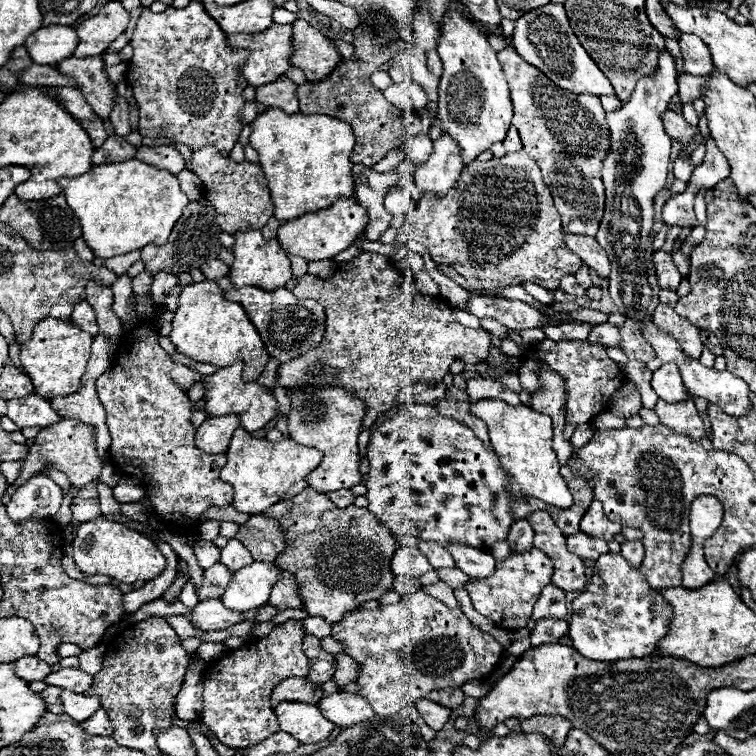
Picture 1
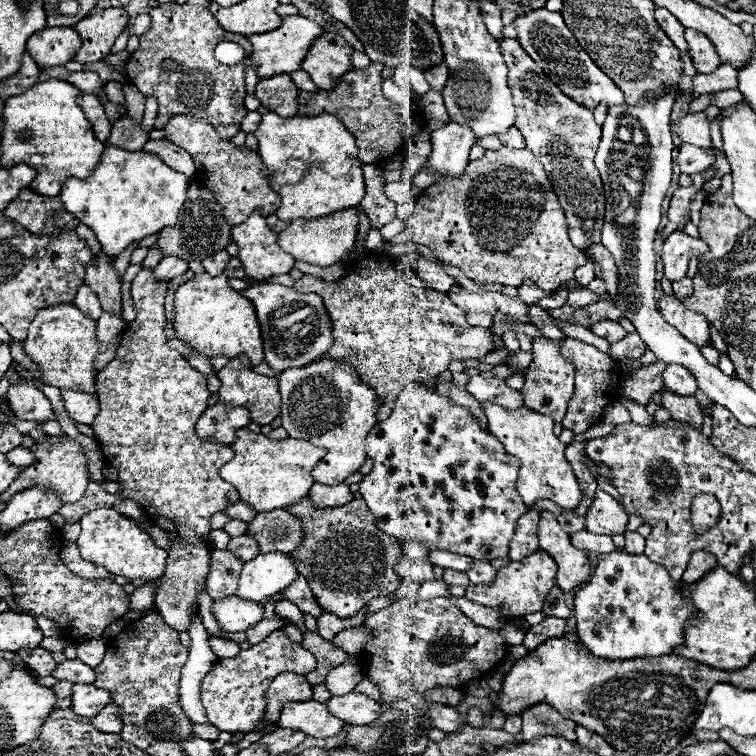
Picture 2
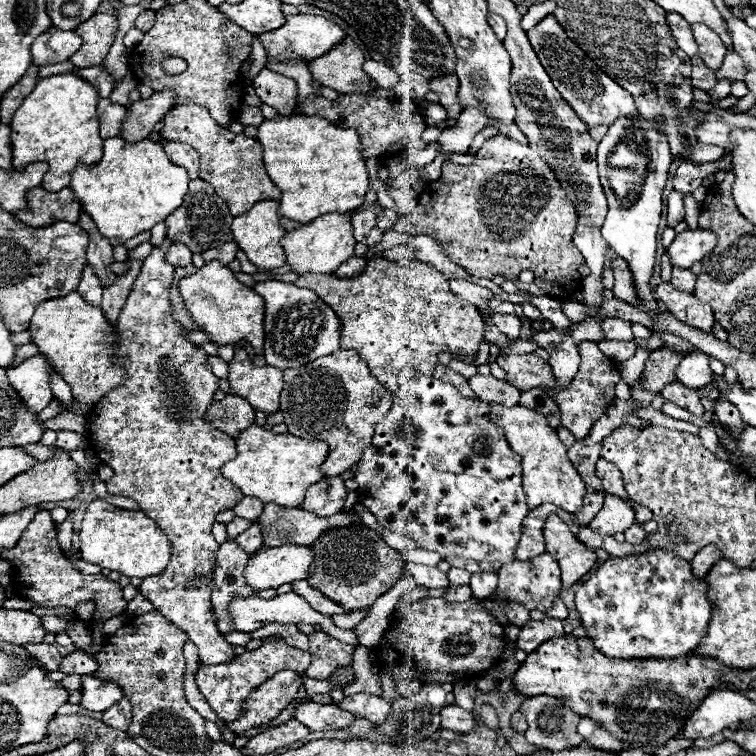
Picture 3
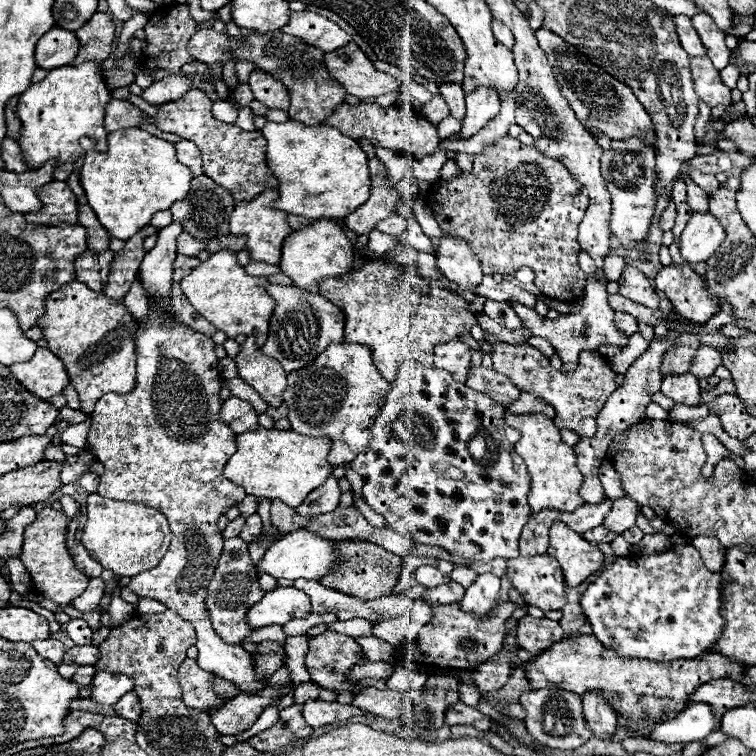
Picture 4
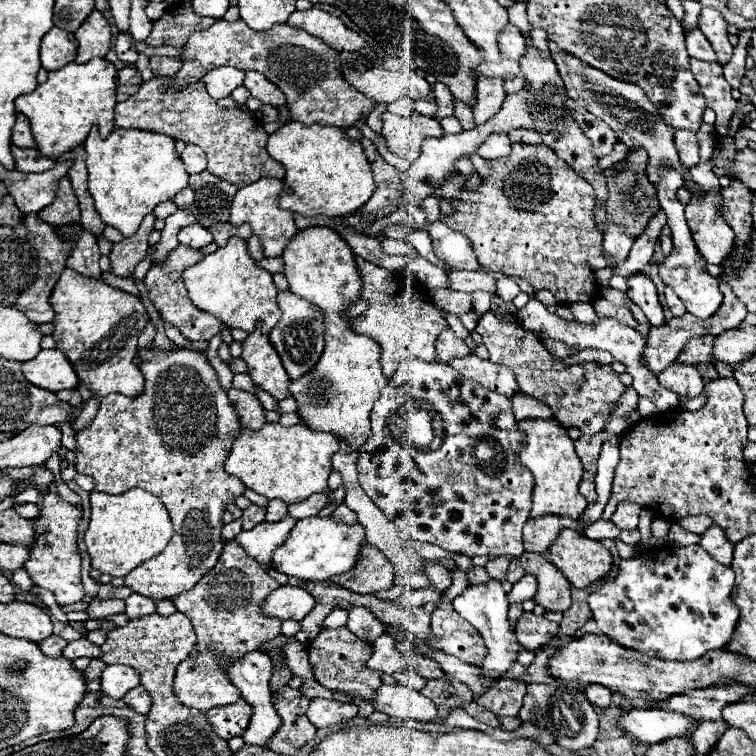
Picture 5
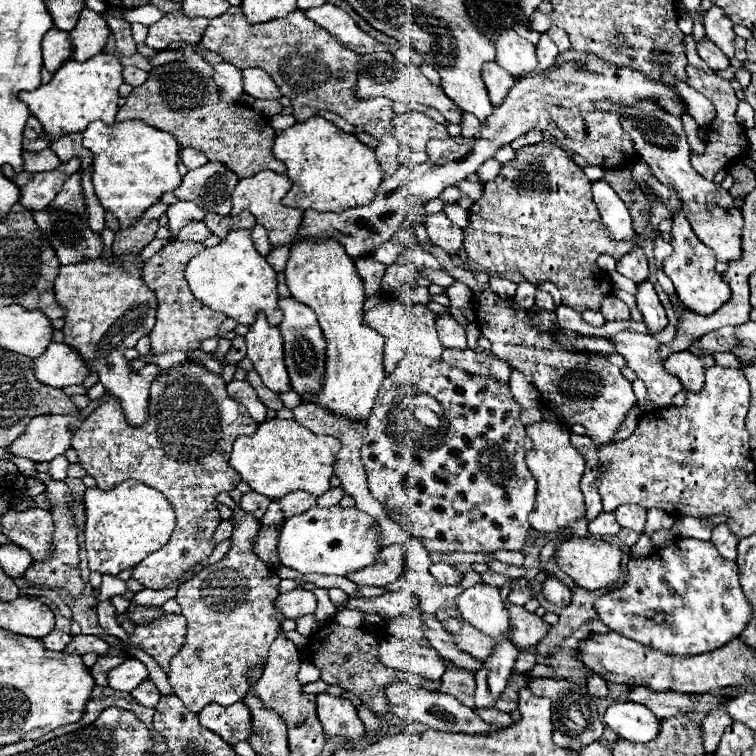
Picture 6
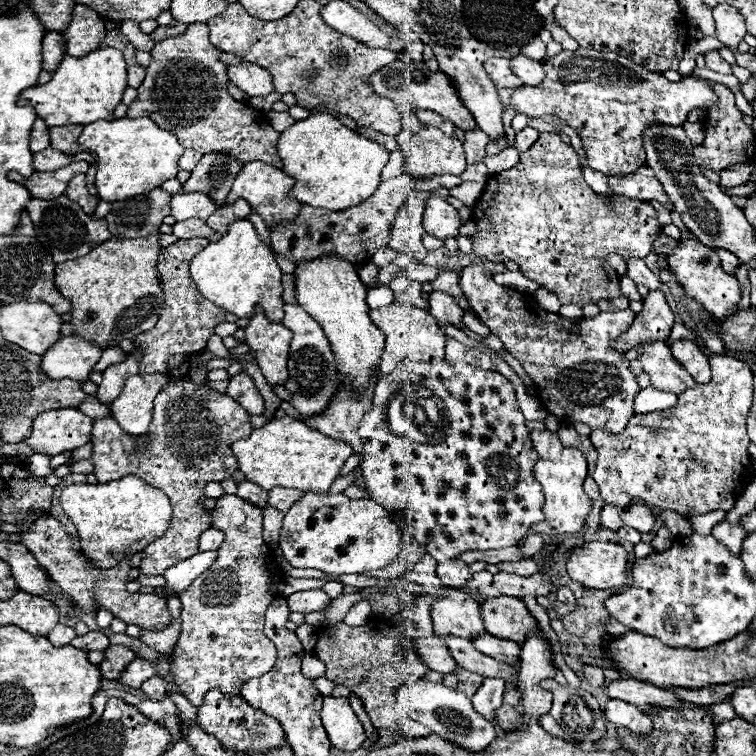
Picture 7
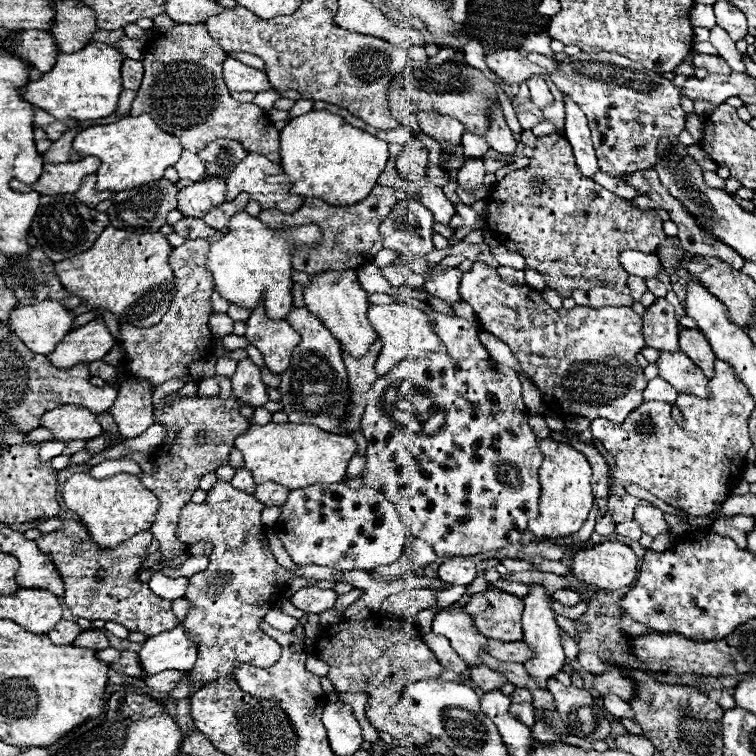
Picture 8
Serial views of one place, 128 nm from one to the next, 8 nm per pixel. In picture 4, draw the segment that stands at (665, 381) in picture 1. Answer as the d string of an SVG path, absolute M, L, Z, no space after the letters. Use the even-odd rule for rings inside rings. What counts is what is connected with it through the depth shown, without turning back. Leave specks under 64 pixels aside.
M700 346L694 364L690 368L690 374L696 378L708 378L714 374L714 370L722 364L722 350L714 346Z

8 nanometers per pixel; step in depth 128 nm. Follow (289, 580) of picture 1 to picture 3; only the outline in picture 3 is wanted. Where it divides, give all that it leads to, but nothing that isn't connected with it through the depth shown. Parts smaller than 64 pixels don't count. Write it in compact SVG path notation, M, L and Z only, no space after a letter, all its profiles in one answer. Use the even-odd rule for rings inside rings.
M306 580L292 582L292 588L294 588L300 596L304 596L306 602L308 602L316 612L320 612L320 614L324 614L324 616L332 616L332 614L350 614L350 610L346 610L346 608L342 608L340 604L332 602L330 598L326 598L320 590L312 588Z

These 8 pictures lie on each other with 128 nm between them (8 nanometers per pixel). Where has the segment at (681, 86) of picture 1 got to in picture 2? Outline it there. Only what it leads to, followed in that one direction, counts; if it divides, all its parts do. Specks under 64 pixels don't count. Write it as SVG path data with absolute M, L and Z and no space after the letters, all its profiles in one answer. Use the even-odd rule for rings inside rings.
M720 64L720 68L714 70L712 74L696 74L692 96L698 98L700 94L720 92L736 86L738 86L738 70L732 64Z

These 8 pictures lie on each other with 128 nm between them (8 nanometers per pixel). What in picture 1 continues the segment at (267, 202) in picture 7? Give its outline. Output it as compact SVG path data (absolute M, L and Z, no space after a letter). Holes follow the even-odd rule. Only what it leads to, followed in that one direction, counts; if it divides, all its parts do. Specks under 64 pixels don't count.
M244 230L234 234L234 264L230 268L230 280L236 288L240 286L256 286L264 290L276 290L284 286L292 278L288 254L280 248L278 240L266 240L260 230Z

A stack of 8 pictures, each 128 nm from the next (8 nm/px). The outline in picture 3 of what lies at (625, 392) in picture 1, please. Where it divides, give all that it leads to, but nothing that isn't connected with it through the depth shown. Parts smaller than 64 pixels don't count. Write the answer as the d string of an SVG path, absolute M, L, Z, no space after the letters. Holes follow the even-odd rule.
M658 348L650 354L650 358L646 360L644 372L642 372L642 380L644 380L644 388L652 390L652 392L660 392L666 384L676 380L676 366L680 364L682 354L676 354L670 348Z

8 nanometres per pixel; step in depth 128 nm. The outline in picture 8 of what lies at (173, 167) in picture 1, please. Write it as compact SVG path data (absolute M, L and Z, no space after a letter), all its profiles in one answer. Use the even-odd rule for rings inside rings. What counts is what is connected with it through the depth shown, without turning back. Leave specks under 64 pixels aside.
M182 150L180 160L174 164L174 168L178 170L180 178L188 178L192 182L198 182L204 176L204 172L206 172L204 162L200 162L198 154L194 154L190 150Z

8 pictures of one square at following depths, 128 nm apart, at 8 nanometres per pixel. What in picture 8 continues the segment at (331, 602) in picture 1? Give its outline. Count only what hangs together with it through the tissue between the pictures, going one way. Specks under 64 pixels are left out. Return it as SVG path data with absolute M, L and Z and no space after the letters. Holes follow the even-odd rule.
M414 538L410 546L404 548L404 554L388 566L380 566L374 572L380 576L404 576L404 574L412 574L414 570L422 570L428 564L432 564L436 560L436 552L432 550L432 546L428 546L426 542Z

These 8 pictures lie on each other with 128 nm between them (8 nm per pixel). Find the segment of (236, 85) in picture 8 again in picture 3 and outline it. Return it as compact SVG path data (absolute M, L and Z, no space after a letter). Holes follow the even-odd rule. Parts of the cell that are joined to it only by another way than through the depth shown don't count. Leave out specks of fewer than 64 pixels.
M262 70L254 80L252 86L260 100L272 106L280 116L290 116L296 108L296 82L292 78L280 76L272 70Z

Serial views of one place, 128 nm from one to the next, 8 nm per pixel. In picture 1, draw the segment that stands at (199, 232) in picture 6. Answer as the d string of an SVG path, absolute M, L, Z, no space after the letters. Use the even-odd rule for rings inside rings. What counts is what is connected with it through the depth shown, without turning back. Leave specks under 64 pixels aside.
M158 272L154 276L154 284L150 286L150 292L152 292L152 298L158 302L158 304L164 304L166 302L166 296L168 292L172 290L172 286L176 286L178 282L178 276L174 272Z

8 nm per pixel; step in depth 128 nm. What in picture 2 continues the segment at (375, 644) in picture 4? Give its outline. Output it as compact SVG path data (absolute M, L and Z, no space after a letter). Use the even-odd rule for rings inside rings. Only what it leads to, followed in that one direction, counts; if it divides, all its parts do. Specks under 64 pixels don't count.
M236 596L214 602L212 610L224 632L246 632L264 618L264 606L260 602L248 602Z

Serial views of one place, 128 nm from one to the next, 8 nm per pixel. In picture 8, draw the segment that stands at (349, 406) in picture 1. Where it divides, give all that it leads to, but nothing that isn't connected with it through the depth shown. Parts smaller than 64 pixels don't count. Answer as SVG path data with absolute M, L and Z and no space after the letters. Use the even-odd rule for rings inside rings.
M340 270L312 276L312 280L304 286L304 302L306 308L312 314L316 314L332 334L336 334L342 350L352 354L354 358L362 358L364 352L368 352L370 344L376 342L378 334L366 318L370 306L368 294L358 284L354 270Z

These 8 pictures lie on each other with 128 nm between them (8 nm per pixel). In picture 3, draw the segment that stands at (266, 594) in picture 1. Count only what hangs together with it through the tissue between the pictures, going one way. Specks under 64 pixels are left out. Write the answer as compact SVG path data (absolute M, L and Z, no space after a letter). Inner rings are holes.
M284 544L268 548L250 558L246 566L246 582L254 592L264 588L278 588L294 580L306 580L312 574L314 552L310 546Z

